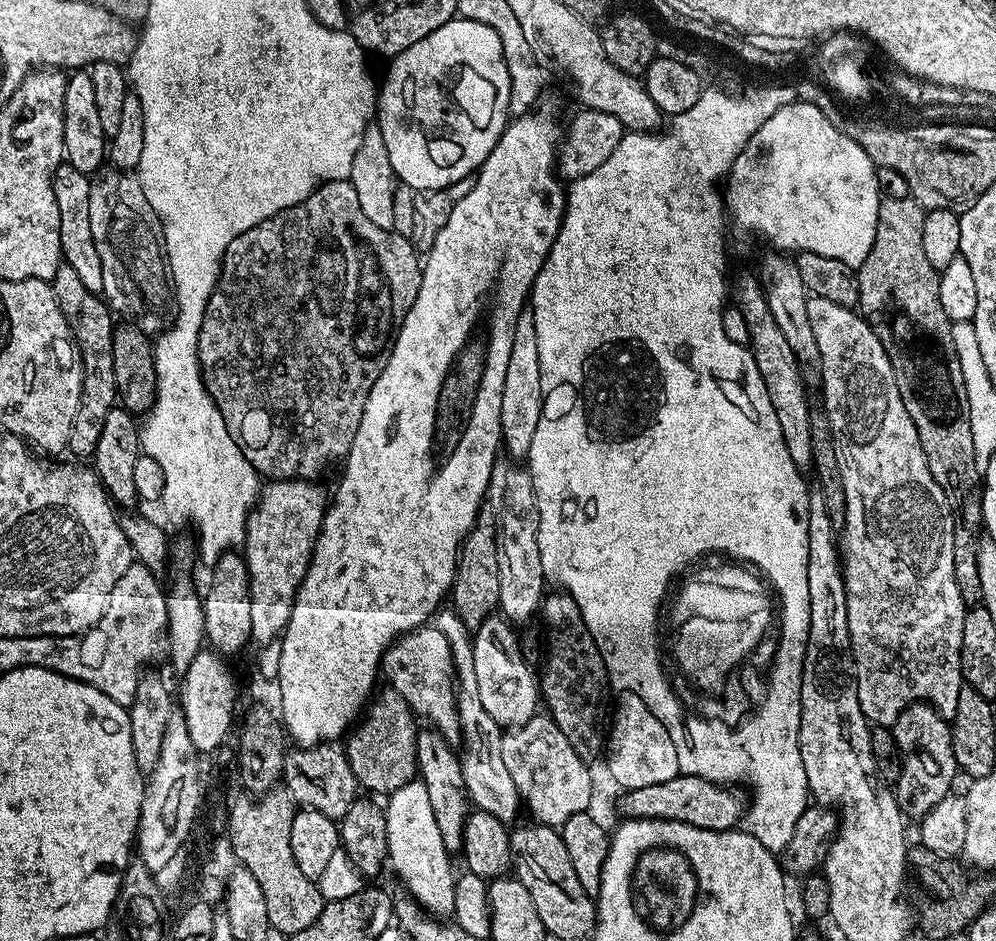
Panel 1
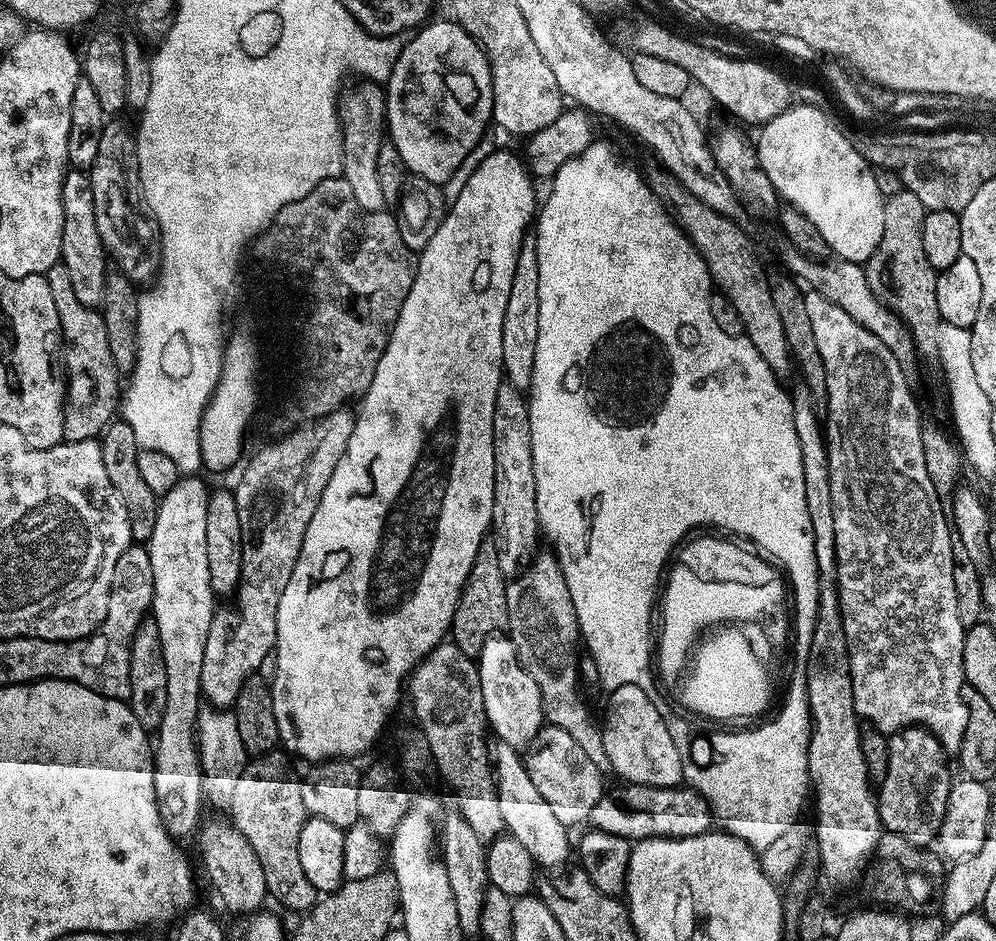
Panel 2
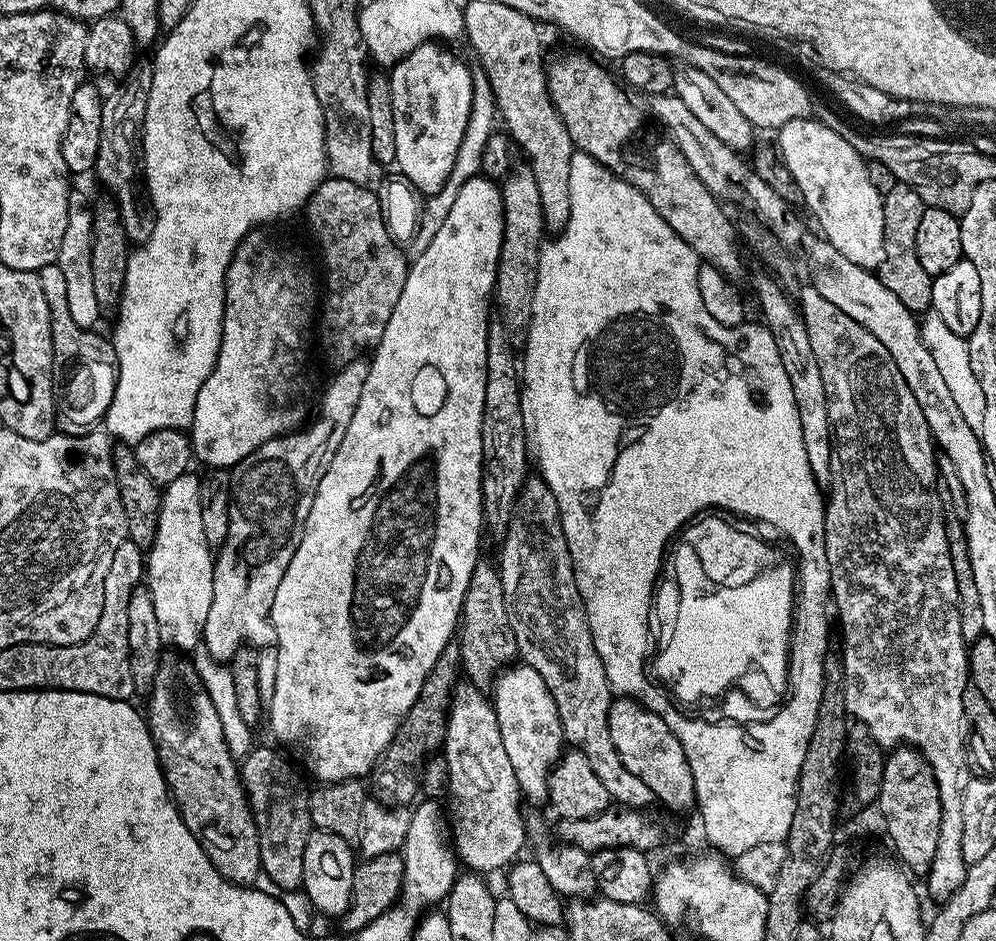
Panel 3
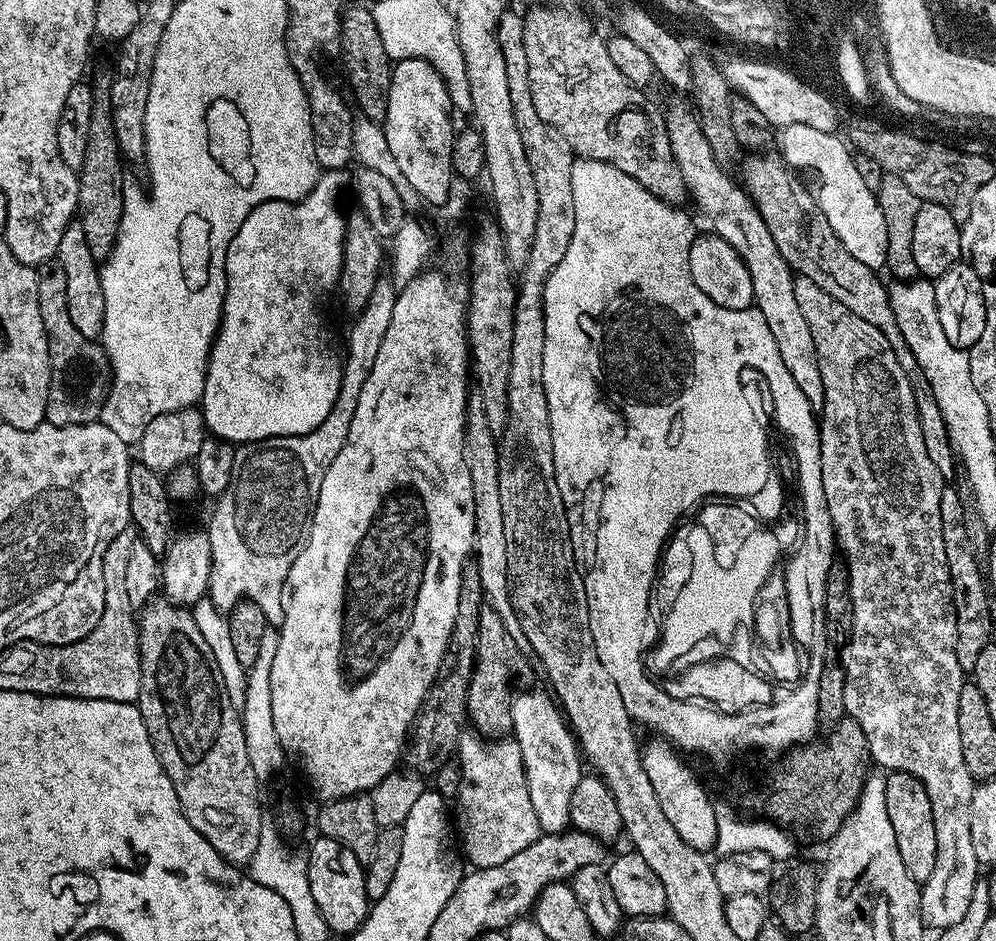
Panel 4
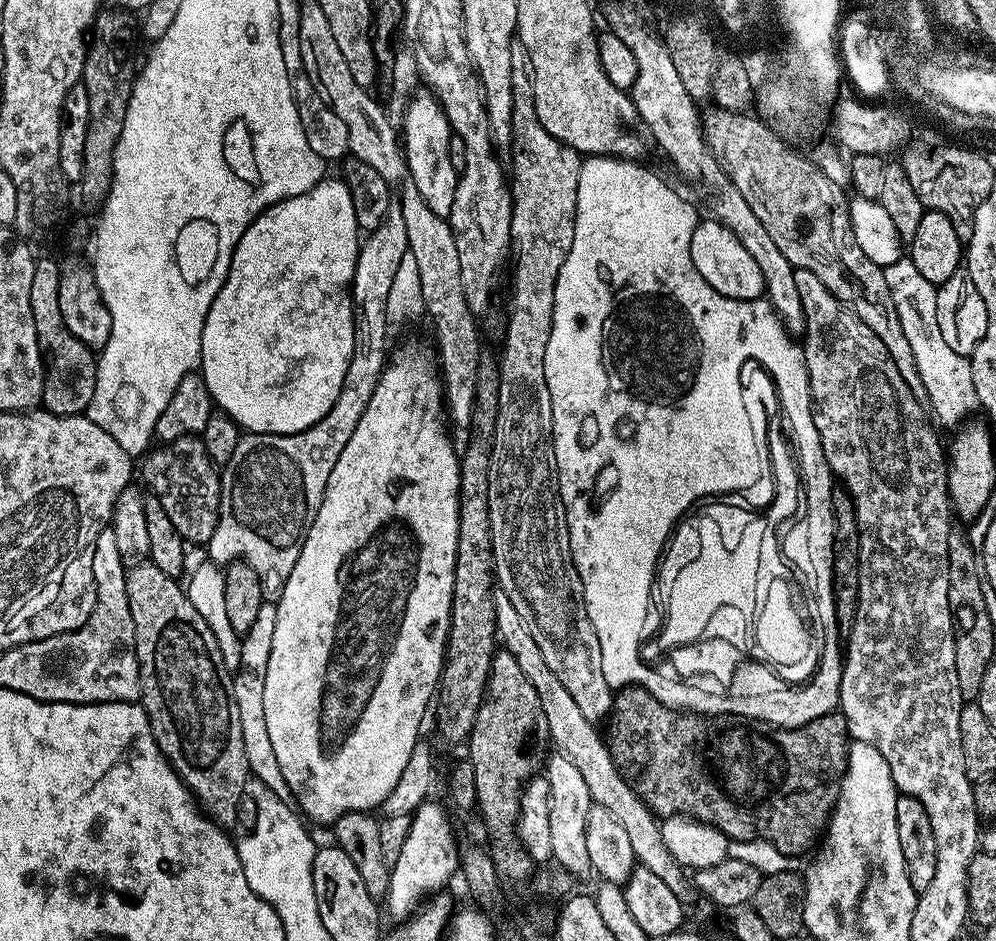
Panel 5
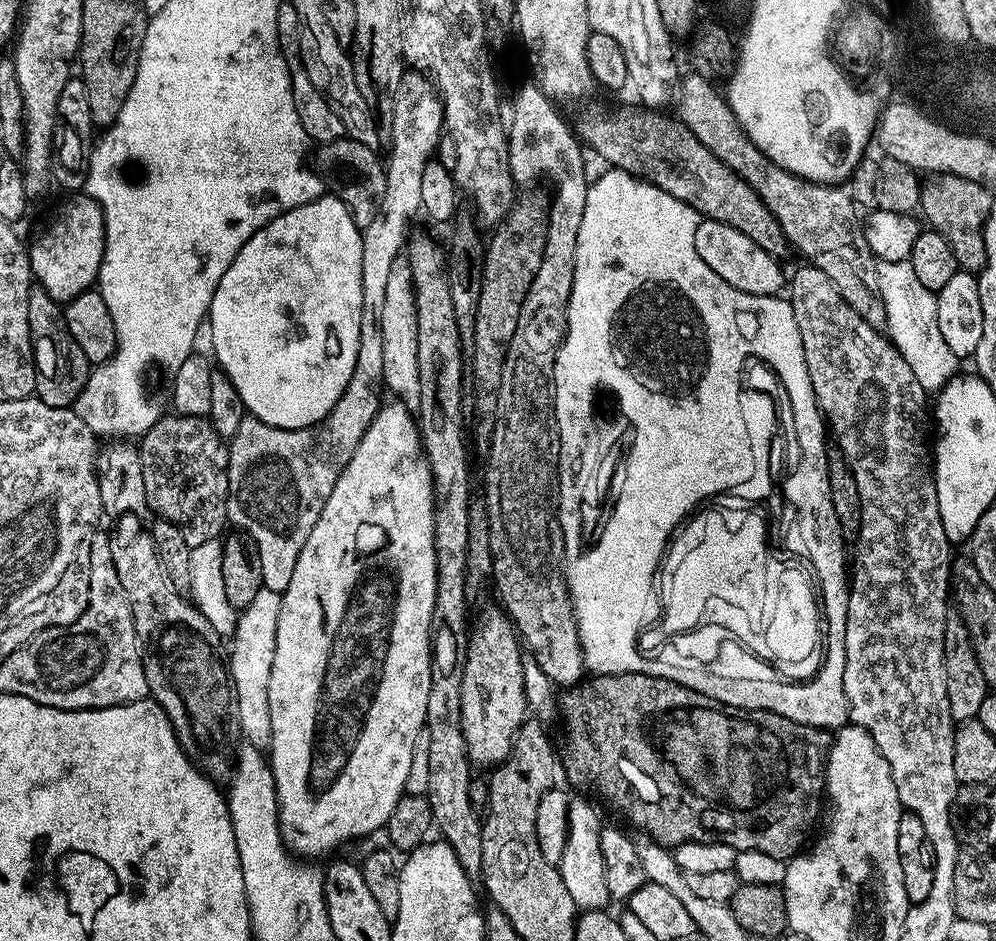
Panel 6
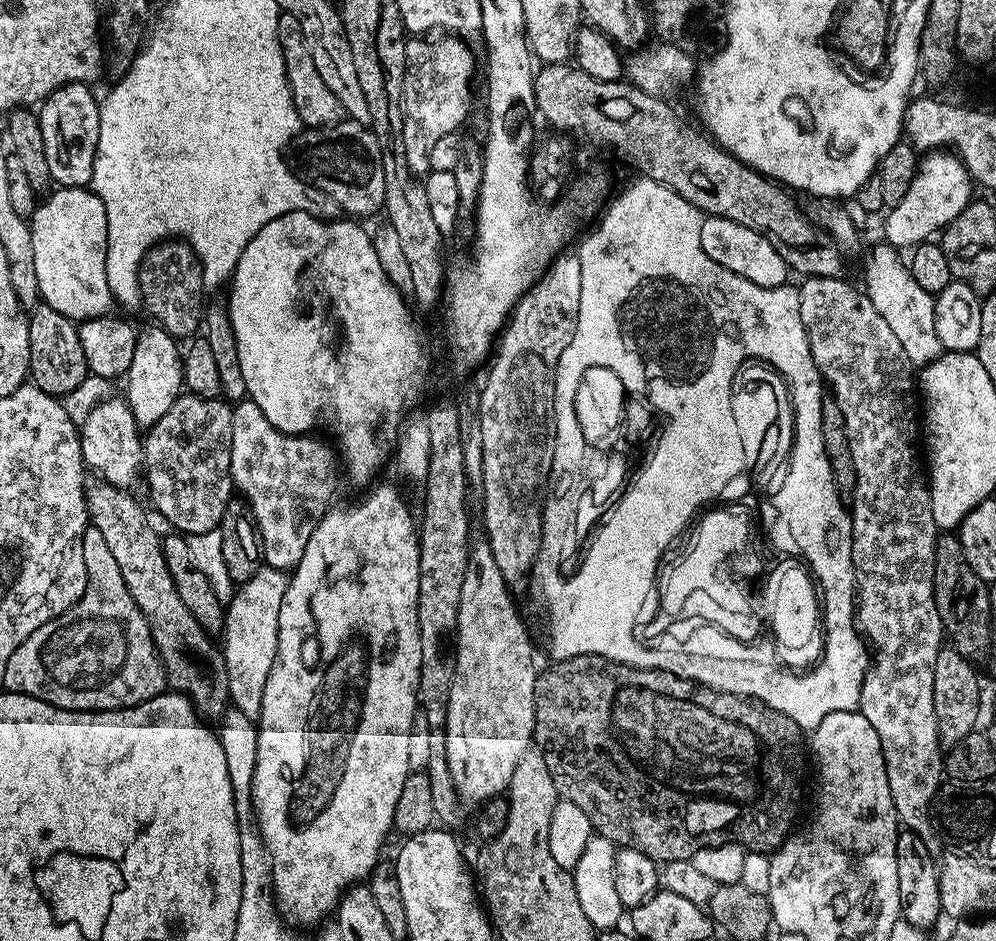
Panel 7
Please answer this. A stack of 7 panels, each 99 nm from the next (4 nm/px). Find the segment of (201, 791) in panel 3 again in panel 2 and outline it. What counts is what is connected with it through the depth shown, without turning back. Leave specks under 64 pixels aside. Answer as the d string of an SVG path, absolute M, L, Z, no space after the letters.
M228 818L214 820L208 825L205 823L199 836L200 852L204 855L204 868L208 871L208 880L216 887L221 902L232 912L255 914L261 911L265 907L268 887L266 874L262 874L262 862L258 862L258 854L254 854L254 846L250 846L248 839Z

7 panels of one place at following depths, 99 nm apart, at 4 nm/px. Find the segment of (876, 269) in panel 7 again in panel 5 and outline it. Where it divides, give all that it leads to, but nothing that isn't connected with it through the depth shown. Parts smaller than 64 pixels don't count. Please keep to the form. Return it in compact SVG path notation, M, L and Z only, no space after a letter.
M901 258L885 268L884 277L886 286L890 286L890 298L894 298L894 310L898 310L898 322L902 322L902 331L914 353L914 366L918 366L922 386L926 386L927 407L937 425L945 424L949 430L955 429L971 417L968 415L972 411L977 411L978 401L971 359L950 350L942 338L942 329L938 327L937 285L926 282L910 258Z

